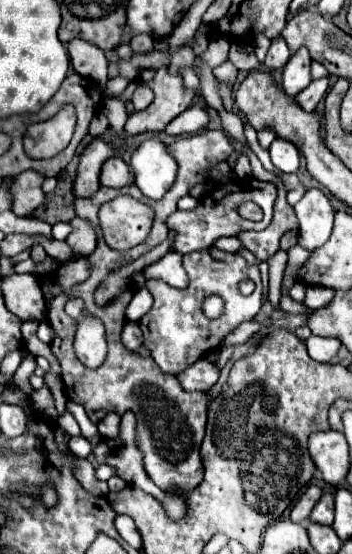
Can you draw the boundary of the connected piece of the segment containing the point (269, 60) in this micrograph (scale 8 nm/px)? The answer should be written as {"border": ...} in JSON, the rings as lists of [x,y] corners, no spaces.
{"border":[[[276,37],[268,49],[268,55],[266,55],[266,61],[264,65],[268,69],[278,69],[278,67],[284,67],[284,63],[290,59],[290,49],[286,43],[282,43],[282,37]]]}

